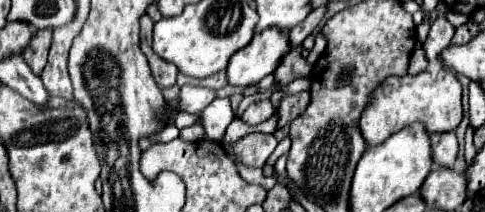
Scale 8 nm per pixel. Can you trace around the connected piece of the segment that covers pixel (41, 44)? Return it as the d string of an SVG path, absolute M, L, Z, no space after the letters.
M38 29L34 33L34 37L30 39L28 47L24 49L24 61L30 65L30 69L40 75L42 67L46 65L46 57L48 57L48 49L50 49L50 41L52 41L52 29Z

